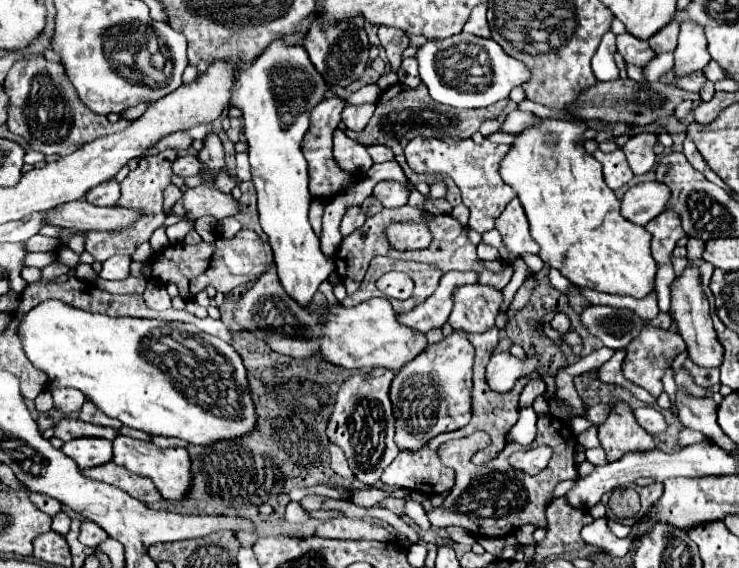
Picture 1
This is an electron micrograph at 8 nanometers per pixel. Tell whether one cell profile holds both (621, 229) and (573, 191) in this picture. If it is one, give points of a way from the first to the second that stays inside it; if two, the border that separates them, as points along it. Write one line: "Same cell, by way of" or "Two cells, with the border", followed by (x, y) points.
Same cell, by way of (589, 235)

